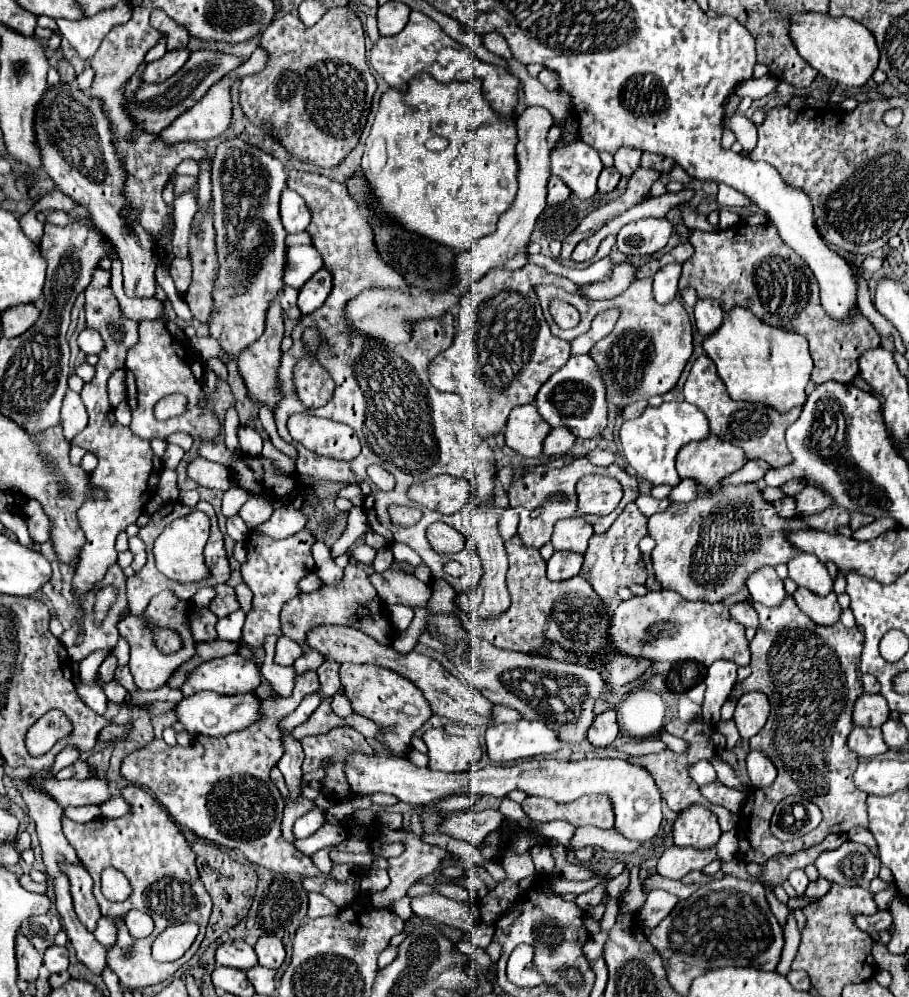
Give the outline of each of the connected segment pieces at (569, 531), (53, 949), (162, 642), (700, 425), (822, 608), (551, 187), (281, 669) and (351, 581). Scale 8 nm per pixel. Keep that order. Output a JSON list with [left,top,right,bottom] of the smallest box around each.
[[552,518,594,554],[44,946,68,974],[149,625,182,654],[620,402,708,486],[794,588,840,626],[546,178,570,204],[260,636,296,698],[280,564,392,646]]

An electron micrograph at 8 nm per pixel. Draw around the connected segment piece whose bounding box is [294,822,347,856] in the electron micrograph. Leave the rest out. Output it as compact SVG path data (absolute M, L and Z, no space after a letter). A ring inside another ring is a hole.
M325 822L312 836L306 839L294 840L296 850L300 850L302 854L310 856L316 851L327 846L335 846L347 838L347 832L344 826L333 825Z

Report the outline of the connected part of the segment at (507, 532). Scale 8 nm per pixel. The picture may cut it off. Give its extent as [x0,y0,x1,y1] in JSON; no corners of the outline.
[498,506,518,540]

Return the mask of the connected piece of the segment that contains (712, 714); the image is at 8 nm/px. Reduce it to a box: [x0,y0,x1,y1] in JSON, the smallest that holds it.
[702,660,736,724]

